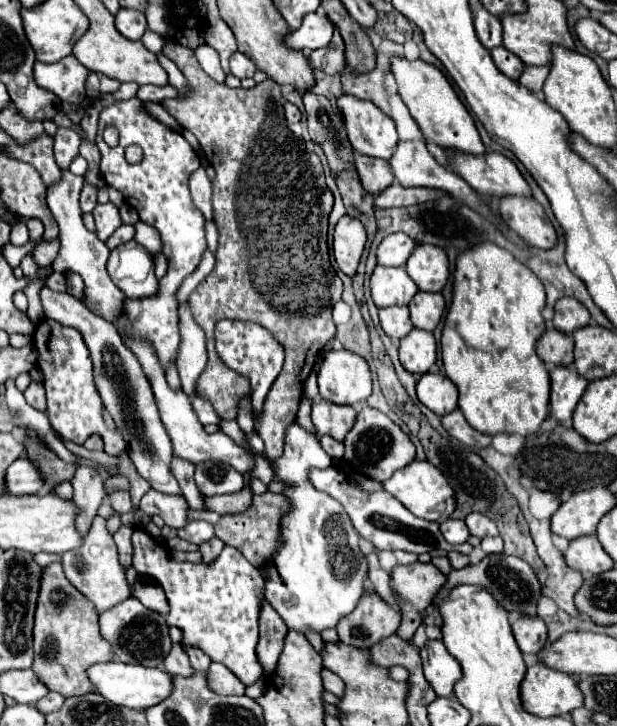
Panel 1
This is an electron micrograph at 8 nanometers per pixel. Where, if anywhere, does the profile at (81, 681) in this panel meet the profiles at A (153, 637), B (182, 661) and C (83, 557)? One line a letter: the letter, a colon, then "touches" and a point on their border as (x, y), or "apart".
A: touches (105, 638)
B: apart
C: touches (77, 588)

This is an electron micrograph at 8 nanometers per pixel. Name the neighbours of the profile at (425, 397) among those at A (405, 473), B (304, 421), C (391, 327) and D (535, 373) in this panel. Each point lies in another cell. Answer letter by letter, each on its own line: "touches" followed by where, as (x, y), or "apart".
A: apart
B: apart
C: apart
D: touches (455, 386)

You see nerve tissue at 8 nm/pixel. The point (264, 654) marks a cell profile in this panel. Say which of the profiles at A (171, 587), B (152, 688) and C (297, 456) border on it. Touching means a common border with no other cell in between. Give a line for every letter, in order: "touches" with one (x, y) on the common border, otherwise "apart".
A: touches (258, 640)
B: apart
C: touches (277, 613)

